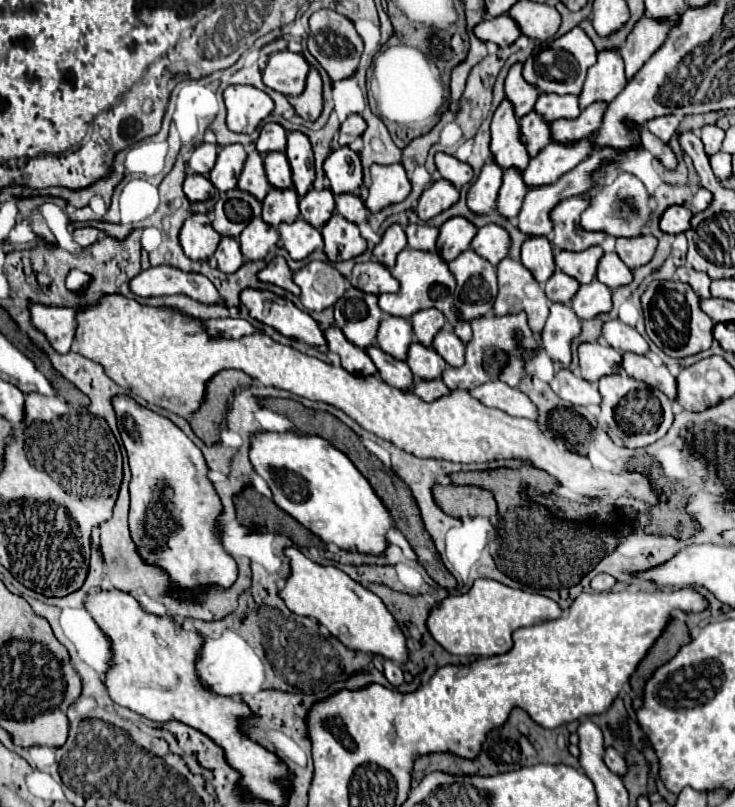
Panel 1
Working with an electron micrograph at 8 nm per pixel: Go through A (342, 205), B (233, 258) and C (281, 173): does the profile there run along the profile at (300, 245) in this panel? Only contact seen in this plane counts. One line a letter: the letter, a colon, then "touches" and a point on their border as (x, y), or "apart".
A: apart
B: apart
C: apart

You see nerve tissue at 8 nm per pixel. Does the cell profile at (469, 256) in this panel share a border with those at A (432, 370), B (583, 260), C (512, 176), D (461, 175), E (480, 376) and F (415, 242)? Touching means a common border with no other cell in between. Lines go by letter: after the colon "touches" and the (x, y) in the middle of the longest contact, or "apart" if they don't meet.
A: apart
B: apart
C: apart
D: apart
E: touches (481, 317)
F: apart

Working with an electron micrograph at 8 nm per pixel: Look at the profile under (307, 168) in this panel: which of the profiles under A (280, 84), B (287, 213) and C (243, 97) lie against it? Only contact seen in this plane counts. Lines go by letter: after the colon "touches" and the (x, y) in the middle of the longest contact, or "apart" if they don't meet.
A: apart
B: touches (295, 192)
C: apart

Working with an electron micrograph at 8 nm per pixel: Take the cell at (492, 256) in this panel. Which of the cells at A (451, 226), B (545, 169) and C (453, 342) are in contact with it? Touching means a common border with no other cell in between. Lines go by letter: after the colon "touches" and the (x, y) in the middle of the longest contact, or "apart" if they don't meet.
A: touches (472, 239)
B: apart
C: apart

